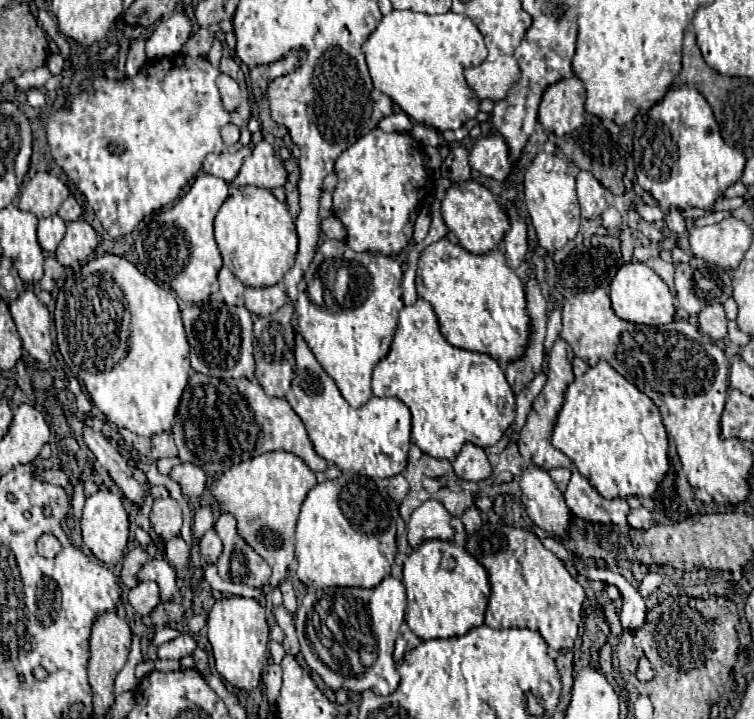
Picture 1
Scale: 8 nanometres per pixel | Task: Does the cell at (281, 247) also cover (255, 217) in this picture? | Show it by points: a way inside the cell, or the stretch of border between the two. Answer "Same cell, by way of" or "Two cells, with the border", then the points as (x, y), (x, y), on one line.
Same cell, by way of (266, 231)

